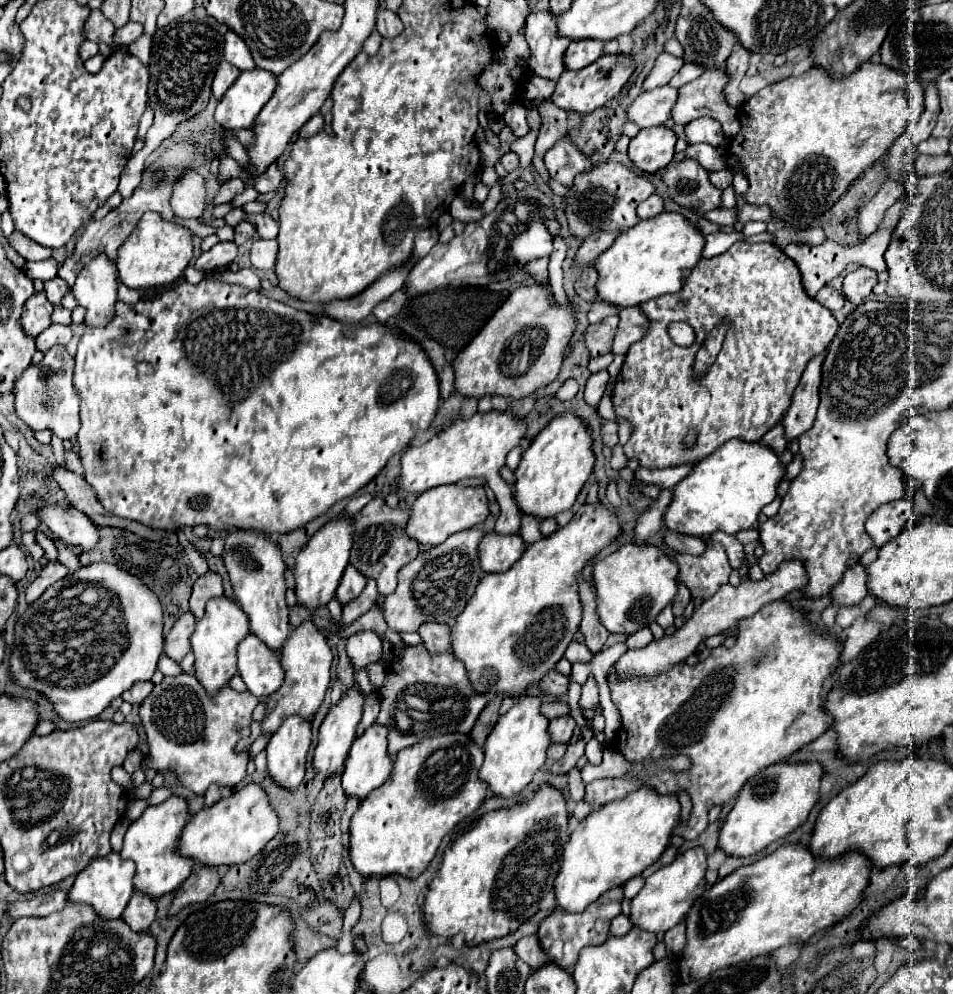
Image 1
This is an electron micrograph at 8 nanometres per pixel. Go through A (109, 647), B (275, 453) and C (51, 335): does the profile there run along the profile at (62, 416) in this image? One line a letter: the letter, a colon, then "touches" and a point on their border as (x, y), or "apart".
A: apart
B: touches (77, 396)
C: touches (55, 346)

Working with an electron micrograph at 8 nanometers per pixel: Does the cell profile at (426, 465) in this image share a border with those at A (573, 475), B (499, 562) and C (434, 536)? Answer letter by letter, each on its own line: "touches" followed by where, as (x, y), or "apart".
A: touches (515, 500)
B: touches (504, 533)
C: touches (437, 486)

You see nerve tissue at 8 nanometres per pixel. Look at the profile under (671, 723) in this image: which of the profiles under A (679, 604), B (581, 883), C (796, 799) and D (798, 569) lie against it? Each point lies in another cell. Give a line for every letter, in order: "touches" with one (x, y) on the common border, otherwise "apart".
A: apart
B: touches (635, 790)
C: touches (756, 774)
D: touches (645, 675)

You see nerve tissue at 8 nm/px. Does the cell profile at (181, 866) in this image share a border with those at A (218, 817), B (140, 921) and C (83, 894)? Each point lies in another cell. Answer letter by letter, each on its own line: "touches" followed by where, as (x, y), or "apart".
A: touches (179, 846)
B: touches (146, 894)
C: touches (135, 868)

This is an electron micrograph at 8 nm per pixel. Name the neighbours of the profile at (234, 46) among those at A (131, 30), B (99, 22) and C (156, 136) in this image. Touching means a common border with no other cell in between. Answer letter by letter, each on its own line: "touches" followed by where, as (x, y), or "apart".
A: apart
B: apart
C: touches (223, 44)

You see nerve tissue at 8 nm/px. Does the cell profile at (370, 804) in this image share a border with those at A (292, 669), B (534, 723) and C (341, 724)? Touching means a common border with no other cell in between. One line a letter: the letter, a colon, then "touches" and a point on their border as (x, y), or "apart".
A: apart
B: touches (480, 767)
C: apart

